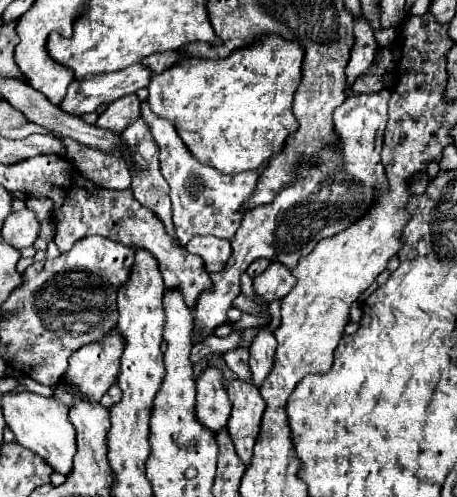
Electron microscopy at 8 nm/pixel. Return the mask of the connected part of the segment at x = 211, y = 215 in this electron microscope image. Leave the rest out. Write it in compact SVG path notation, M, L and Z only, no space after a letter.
M142 102L142 116L150 124L152 136L160 148L160 172L170 184L174 232L180 244L186 246L196 234L212 234L218 238L232 240L246 212L244 202L248 202L250 196L254 196L254 188L258 186L258 178L260 178L258 172L248 170L248 172L230 174L230 176L214 172L212 166L198 162L188 152L188 148L172 128L172 124L152 114L148 102Z

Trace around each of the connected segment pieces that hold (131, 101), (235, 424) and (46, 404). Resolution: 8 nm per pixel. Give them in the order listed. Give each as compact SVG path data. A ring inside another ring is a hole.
M136 94L130 96L122 96L118 100L114 100L112 104L108 104L108 108L100 114L96 126L100 128L108 128L114 132L122 132L130 122L134 122L140 114L140 100Z
M234 380L226 386L226 390L232 402L228 432L234 442L236 454L248 466L252 460L252 448L260 430L260 420L264 414L264 400L260 396L260 390L250 382Z
M32 392L24 394L4 394L2 398L4 420L16 436L16 442L32 452L36 452L44 462L48 462L54 472L68 476L72 472L72 462L76 456L76 432L68 420L68 410L54 398L42 398Z

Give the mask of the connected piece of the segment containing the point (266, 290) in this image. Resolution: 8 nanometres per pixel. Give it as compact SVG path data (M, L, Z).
M272 262L256 280L254 280L254 292L266 298L268 302L276 298L284 298L292 288L296 286L296 278L290 268L284 264Z

